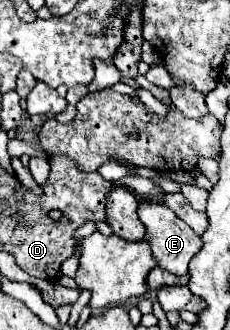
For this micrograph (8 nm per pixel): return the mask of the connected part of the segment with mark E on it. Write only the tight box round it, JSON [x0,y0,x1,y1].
[139,196,201,276]

